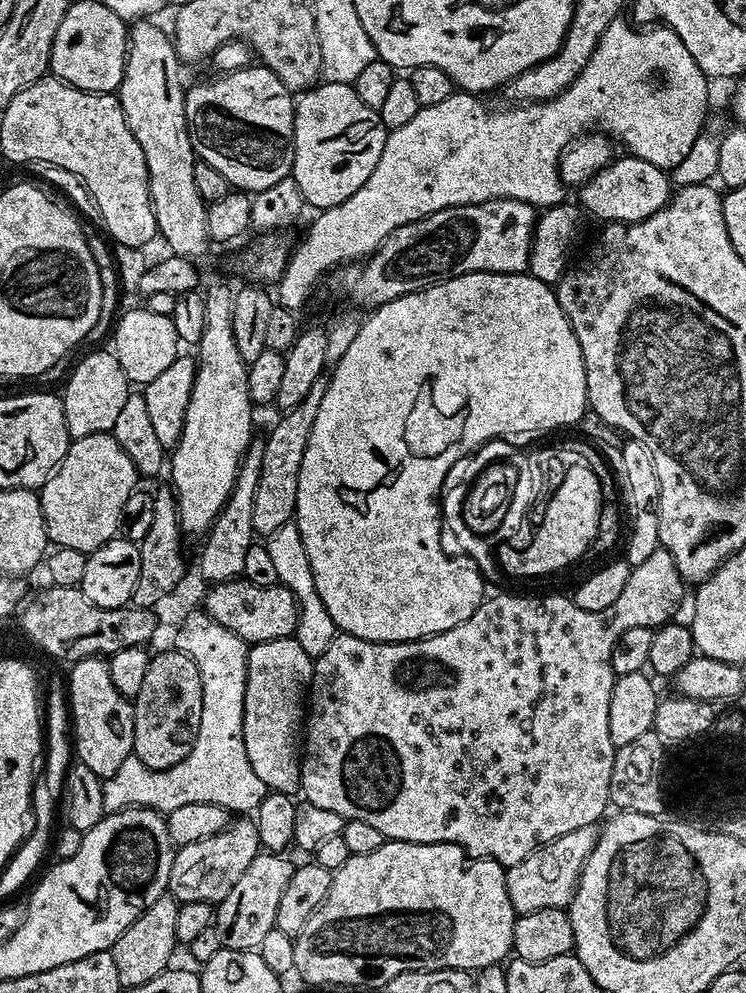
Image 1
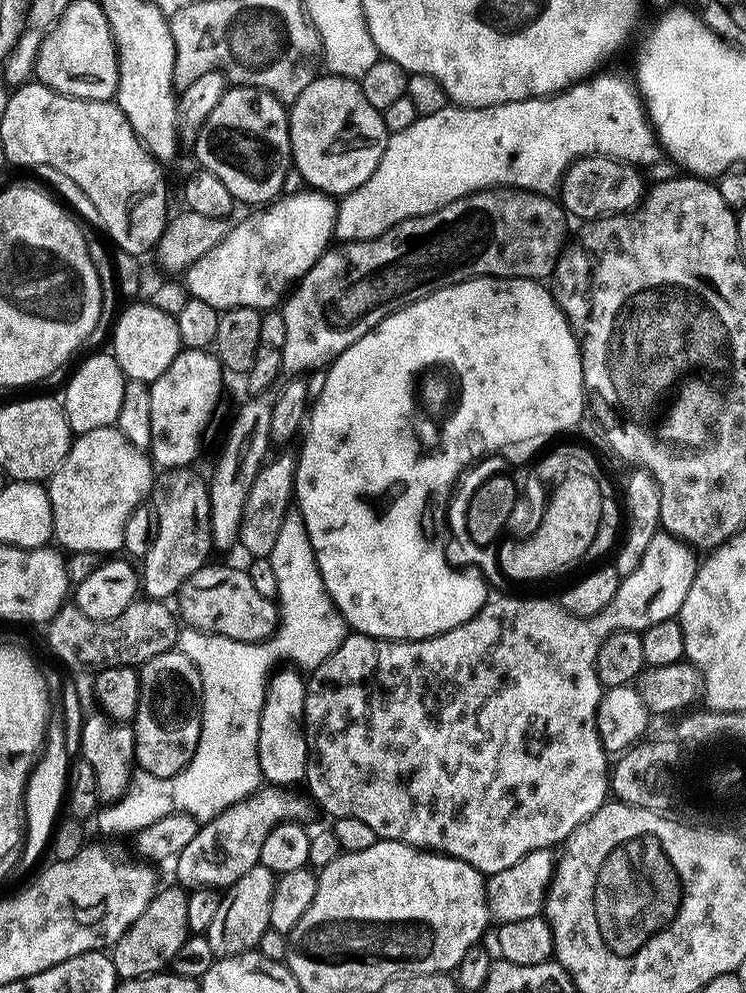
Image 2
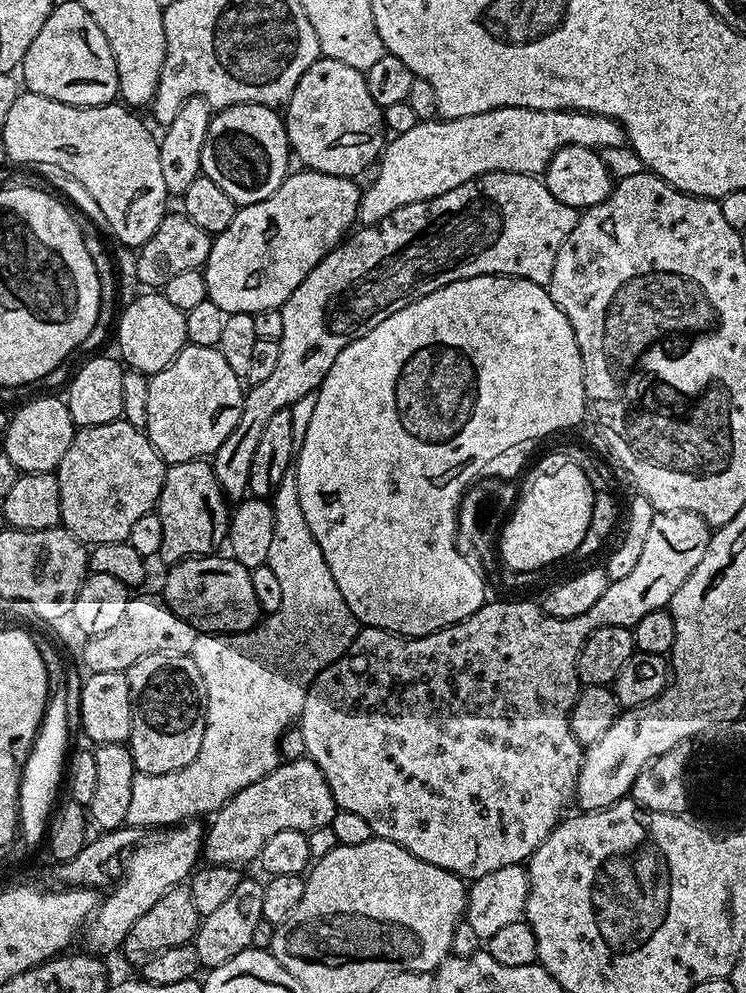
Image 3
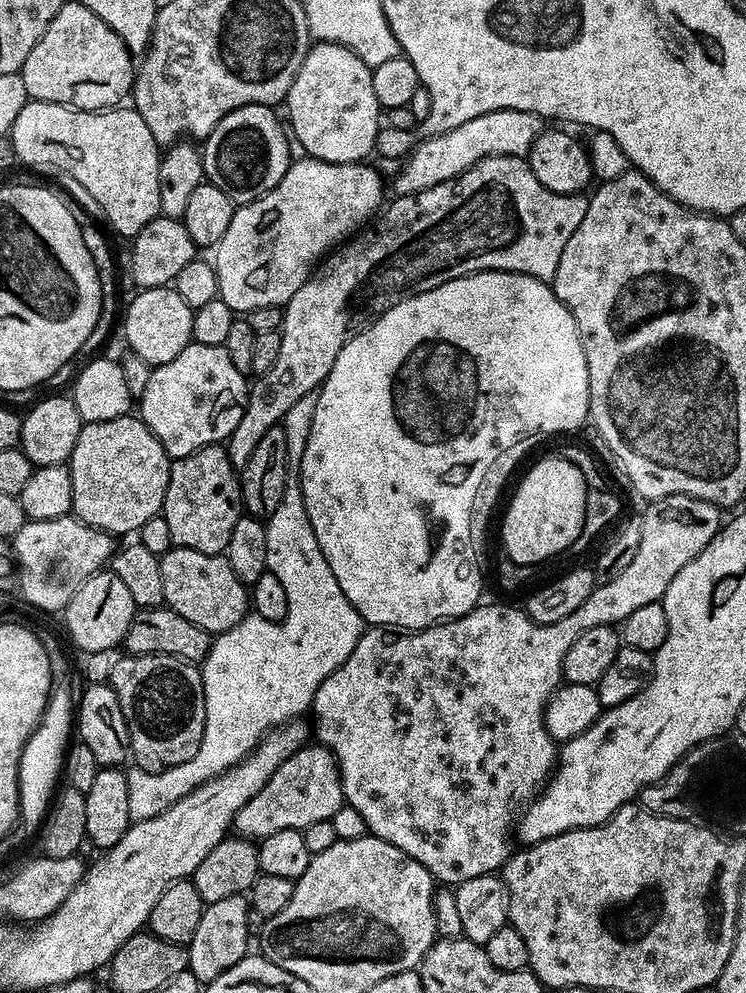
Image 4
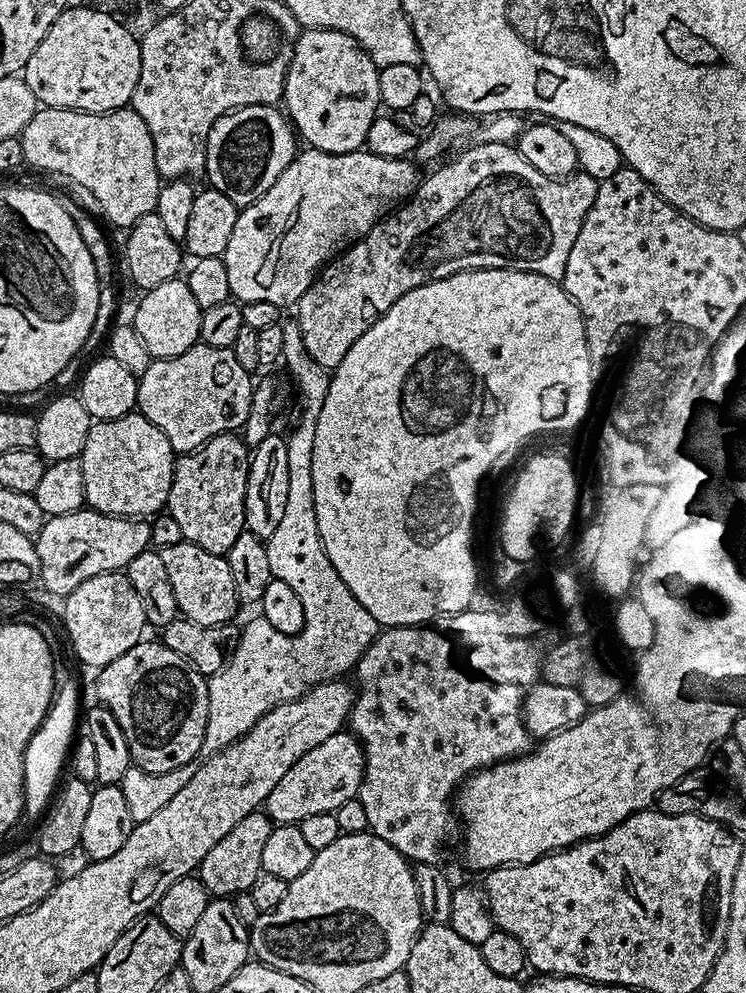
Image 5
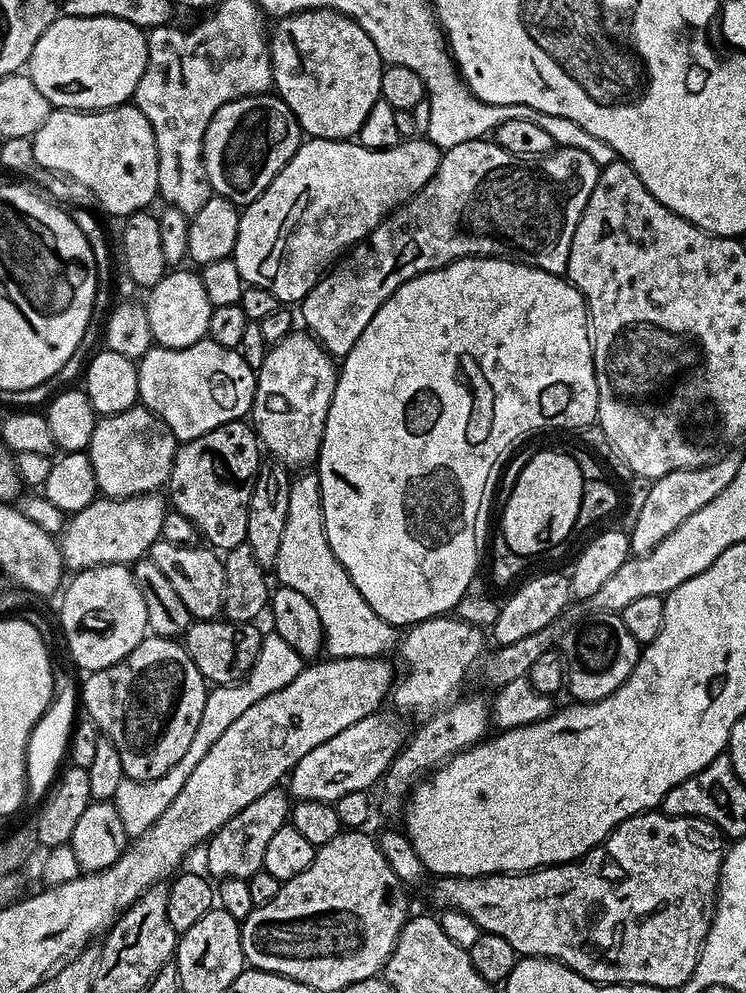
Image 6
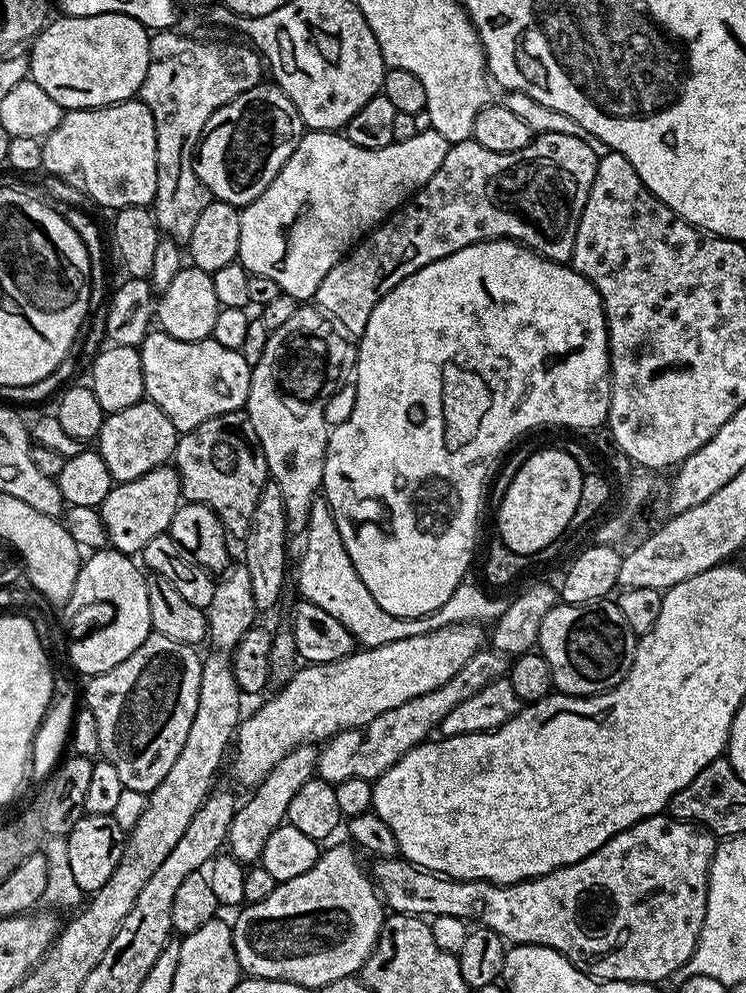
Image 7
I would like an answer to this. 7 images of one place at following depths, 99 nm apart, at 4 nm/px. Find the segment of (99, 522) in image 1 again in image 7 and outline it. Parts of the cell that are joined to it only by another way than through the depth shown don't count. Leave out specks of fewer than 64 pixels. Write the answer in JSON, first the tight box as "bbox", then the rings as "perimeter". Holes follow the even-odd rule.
{"bbox":[98,398,177,484],"perimeter":[[[145,398],[134,406],[126,406],[126,410],[105,415],[98,437],[98,451],[113,481],[125,484],[134,478],[142,478],[142,474],[150,470],[165,467],[175,457],[177,439],[174,422],[162,414],[153,400]]]}

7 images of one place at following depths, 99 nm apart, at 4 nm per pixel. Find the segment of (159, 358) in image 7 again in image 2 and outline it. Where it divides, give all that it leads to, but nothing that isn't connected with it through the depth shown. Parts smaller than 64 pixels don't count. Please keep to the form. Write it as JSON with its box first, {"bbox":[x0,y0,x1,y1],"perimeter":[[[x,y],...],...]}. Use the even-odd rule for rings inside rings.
{"bbox":[150,348,225,469],"perimeter":[[[184,348],[166,366],[166,370],[150,385],[150,459],[161,469],[186,468],[200,452],[200,439],[220,404],[220,391],[224,388],[225,369],[220,359],[211,351],[202,348]]]}

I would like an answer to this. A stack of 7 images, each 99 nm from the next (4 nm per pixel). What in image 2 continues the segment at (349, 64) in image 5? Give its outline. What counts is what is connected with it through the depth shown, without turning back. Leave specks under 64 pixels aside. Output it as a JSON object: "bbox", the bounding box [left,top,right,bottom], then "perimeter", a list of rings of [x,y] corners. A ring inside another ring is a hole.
{"bbox":[288,74,390,198],"perimeter":[[[331,74],[317,75],[310,86],[298,94],[298,98],[290,105],[288,129],[292,143],[292,164],[300,172],[303,183],[309,189],[325,192],[333,198],[347,196],[362,186],[370,174],[374,174],[374,166],[378,166],[390,135],[388,127],[384,125],[384,114],[366,102],[366,94],[362,94],[359,83],[350,76]]]}

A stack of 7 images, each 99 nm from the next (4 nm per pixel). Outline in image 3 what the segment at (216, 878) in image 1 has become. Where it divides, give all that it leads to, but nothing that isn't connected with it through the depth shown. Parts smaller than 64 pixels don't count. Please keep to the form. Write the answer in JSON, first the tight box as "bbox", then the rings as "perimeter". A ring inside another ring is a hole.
{"bbox":[203,760,337,866],"perimeter":[[[284,760],[273,772],[238,790],[216,809],[211,817],[212,825],[207,825],[204,834],[203,859],[209,865],[218,866],[245,866],[251,860],[252,863],[259,861],[266,838],[274,838],[278,830],[307,833],[315,828],[329,827],[337,810],[334,794],[330,794],[326,778],[313,760]]]}

